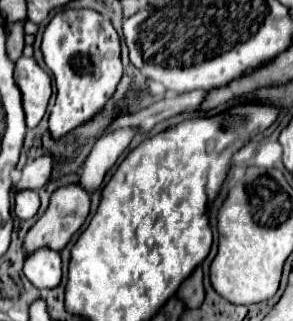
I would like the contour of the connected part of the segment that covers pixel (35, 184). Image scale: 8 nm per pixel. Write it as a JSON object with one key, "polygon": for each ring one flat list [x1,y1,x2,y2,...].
{"polygon":[[40,156,22,168,22,176,16,182,16,192,20,190,40,190,50,180,52,158]]}

